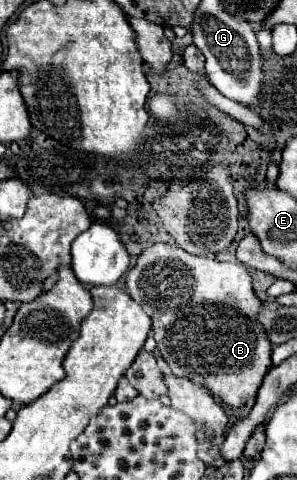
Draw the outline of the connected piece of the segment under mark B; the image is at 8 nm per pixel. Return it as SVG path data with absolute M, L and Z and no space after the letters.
M155 243L139 255L137 265L127 273L125 283L129 295L151 317L157 349L173 375L187 377L193 383L197 381L229 407L243 407L255 397L263 375L269 373L273 363L269 337L257 319L263 303L251 287L251 277L245 265L223 263L215 257L197 257L177 245Z

